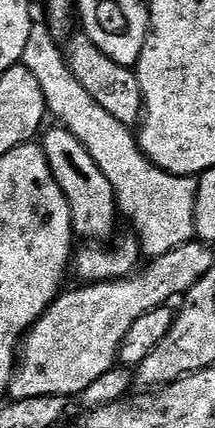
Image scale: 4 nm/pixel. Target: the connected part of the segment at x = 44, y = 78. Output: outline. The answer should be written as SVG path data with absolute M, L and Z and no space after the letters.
M33 24L30 39L26 39L26 51L22 58L22 64L40 84L44 102L48 105L48 113L51 116L56 116L60 120L57 122L63 128L68 129L70 135L74 135L74 139L78 139L78 143L82 143L82 147L86 147L86 151L90 151L90 159L94 159L94 163L98 165L98 171L102 171L102 175L106 175L106 179L110 181L110 187L114 189L116 196L116 208L119 216L123 220L125 217L132 224L133 230L131 229L131 232L140 243L141 254L148 259L161 257L166 255L166 251L174 251L185 245L186 242L193 240L196 237L194 203L196 202L197 178L171 177L148 160L140 152L133 130L127 125L118 123L118 119L114 119L114 115L102 111L102 107L98 107L98 103L94 103L94 99L90 99L90 95L86 95L86 87L82 87L82 83L78 83L78 79L74 79L74 75L68 69L65 56L62 51L60 53L56 44L58 44L57 38L47 24Z

